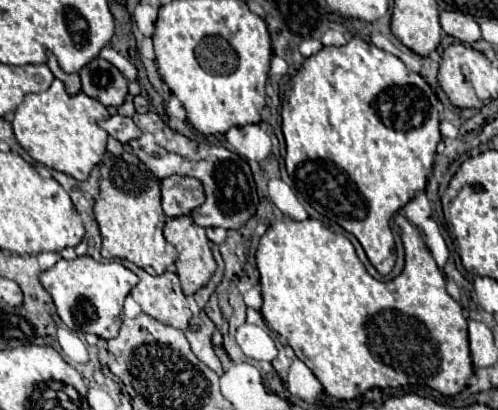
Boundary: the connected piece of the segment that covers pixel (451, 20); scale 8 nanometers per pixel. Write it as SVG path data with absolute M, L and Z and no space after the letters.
M442 11L440 25L448 35L452 35L454 39L458 39L462 43L474 43L474 41L482 39L482 31L480 31L478 23L460 11Z

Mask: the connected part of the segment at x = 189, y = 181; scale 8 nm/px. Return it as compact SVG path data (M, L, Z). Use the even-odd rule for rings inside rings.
M170 175L160 181L160 191L162 191L162 207L168 217L188 215L204 201L200 181L192 177Z

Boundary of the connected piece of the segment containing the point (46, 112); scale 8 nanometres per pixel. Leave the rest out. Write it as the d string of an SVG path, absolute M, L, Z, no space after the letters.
M54 79L46 91L24 97L12 115L12 129L16 141L34 161L72 175L76 181L86 181L94 165L98 165L106 153L108 133L98 127L100 119L108 119L104 105L82 91L78 95L68 95L64 91L64 83Z

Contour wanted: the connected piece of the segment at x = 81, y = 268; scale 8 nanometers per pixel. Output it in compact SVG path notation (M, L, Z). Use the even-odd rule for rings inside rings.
M72 247L63 249L60 255L60 261L40 275L40 283L52 295L60 319L72 331L94 333L100 339L116 337L122 323L122 303L138 277L118 261L98 262L88 255L77 256Z

